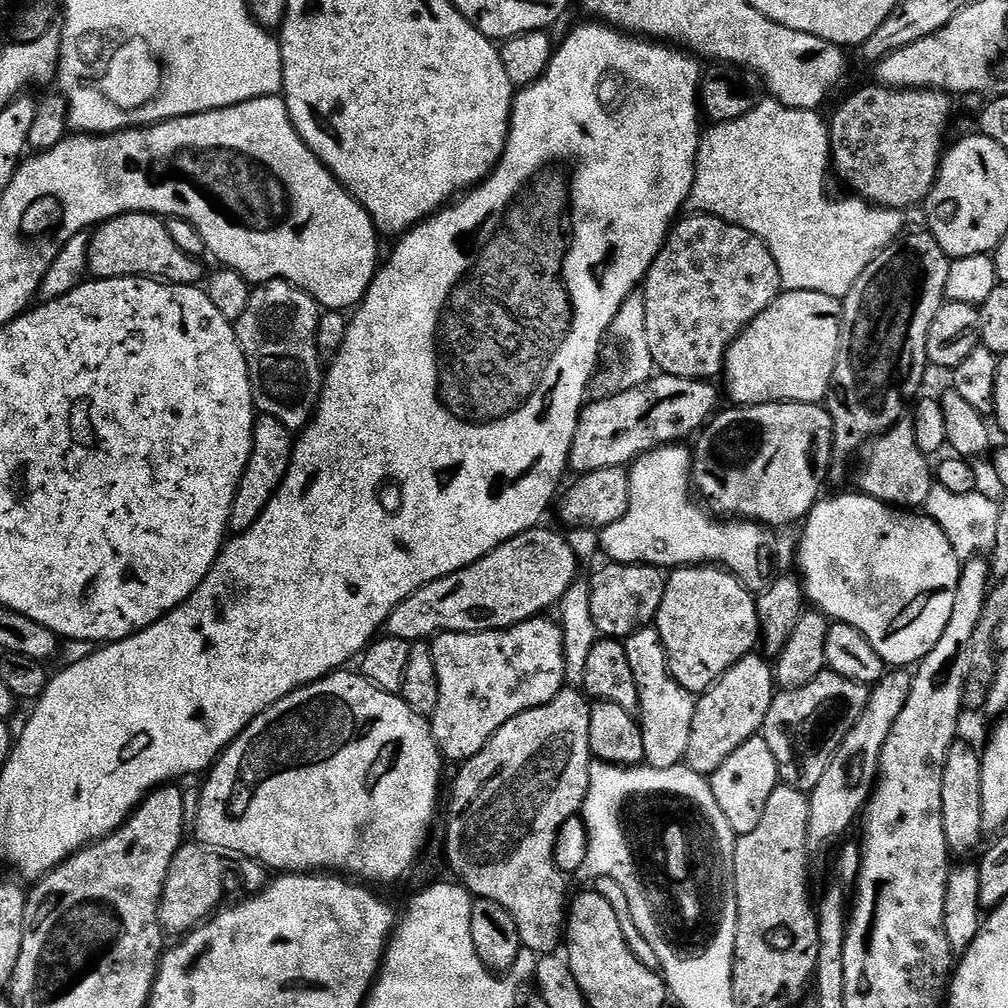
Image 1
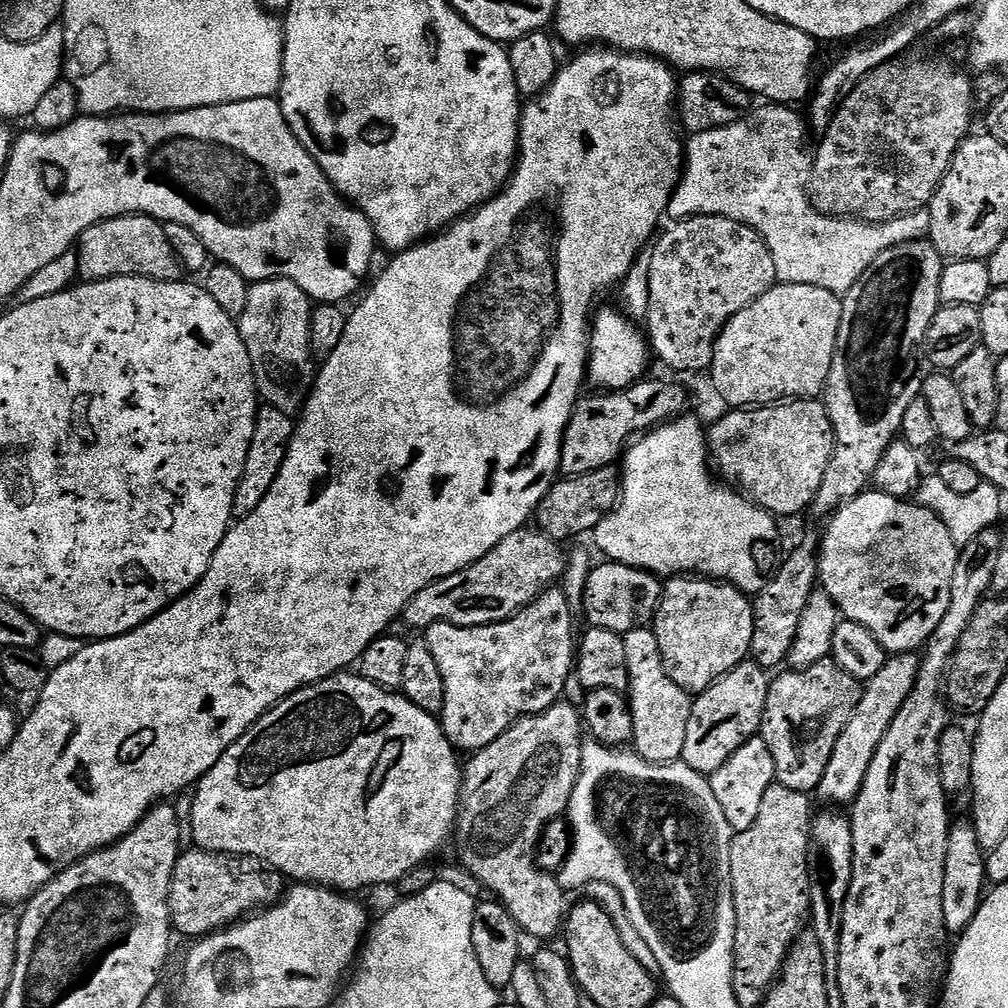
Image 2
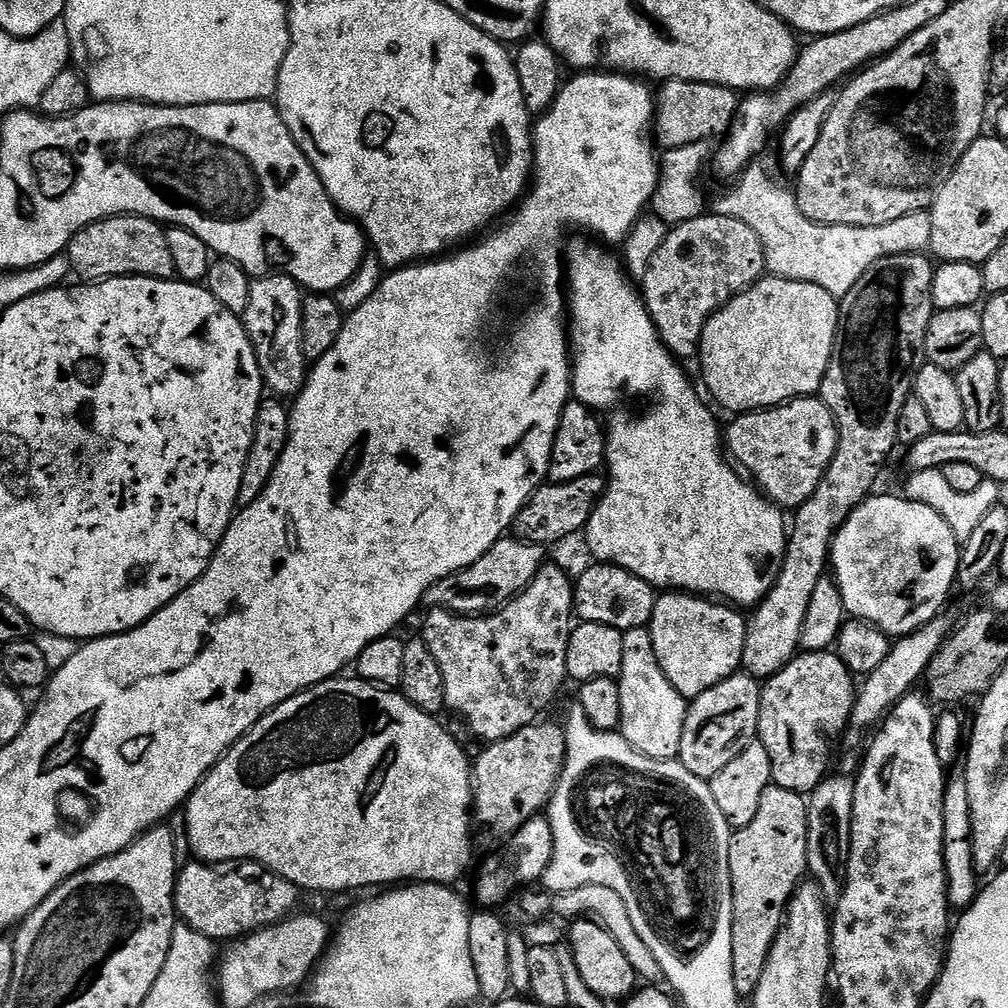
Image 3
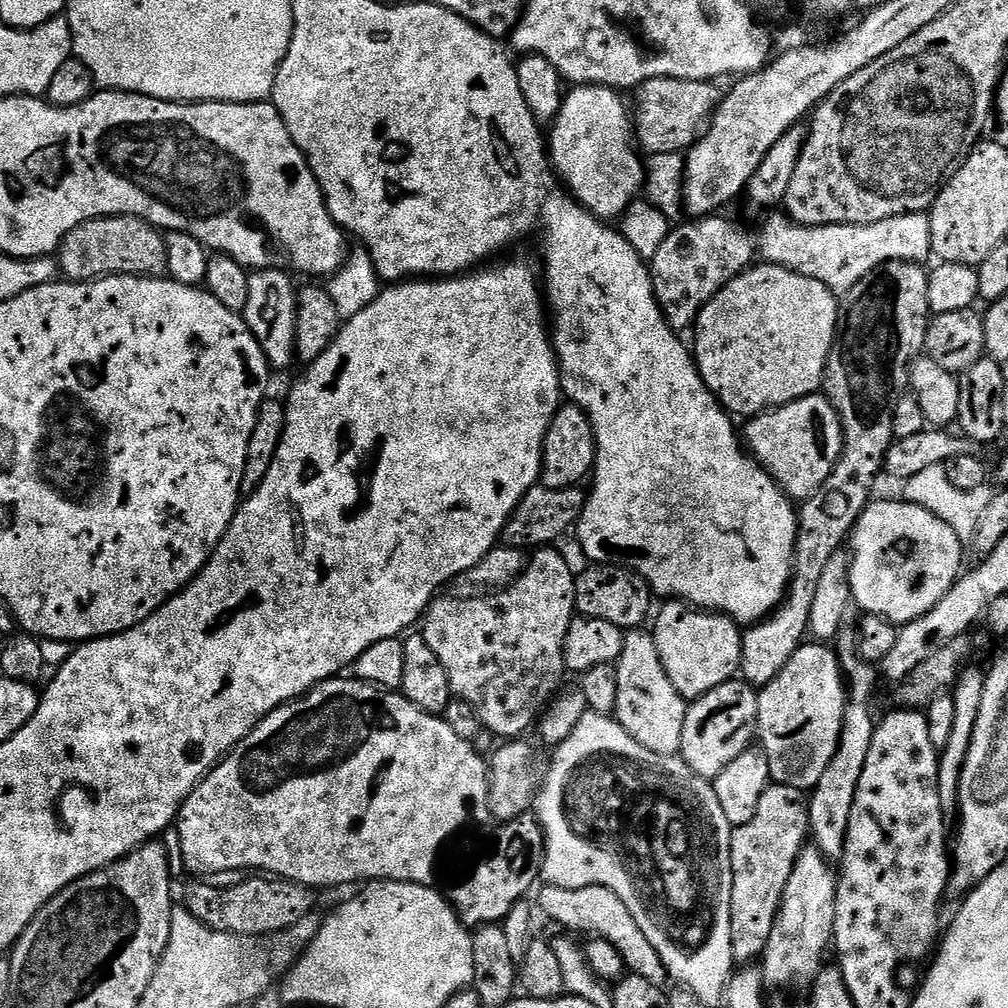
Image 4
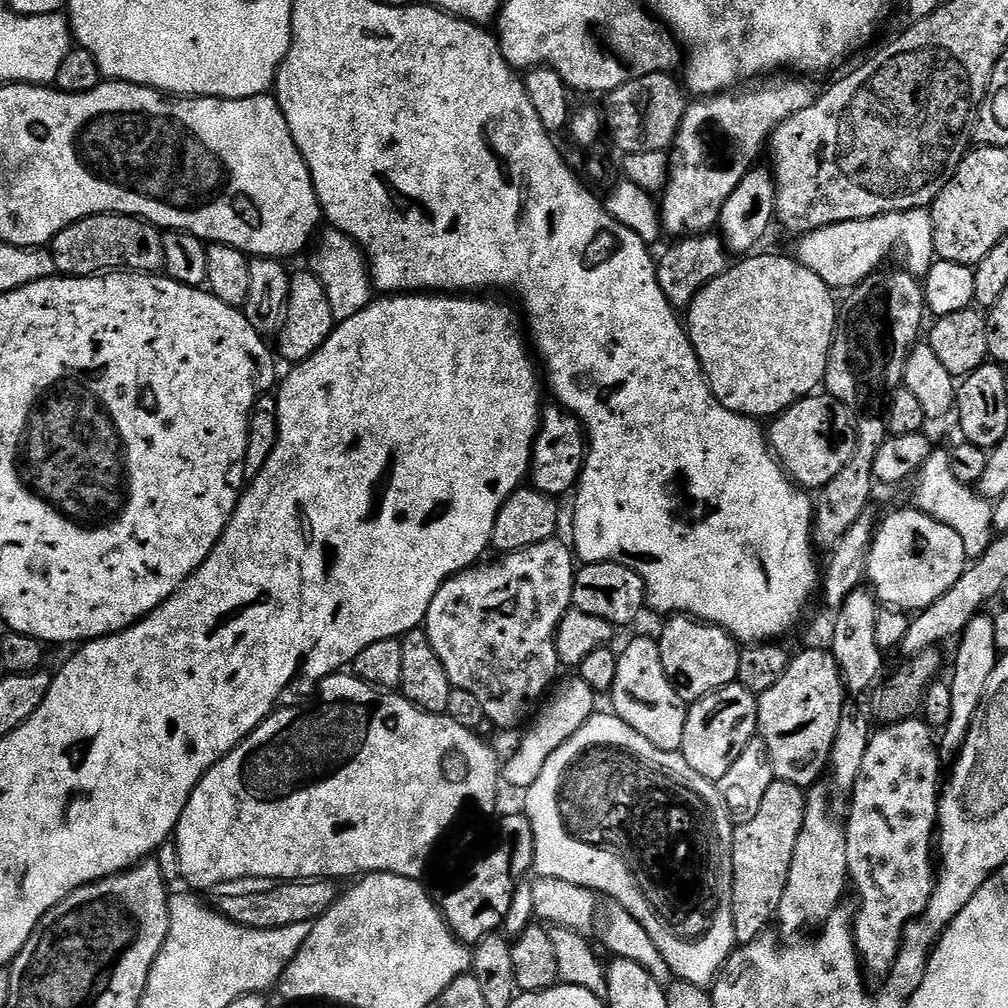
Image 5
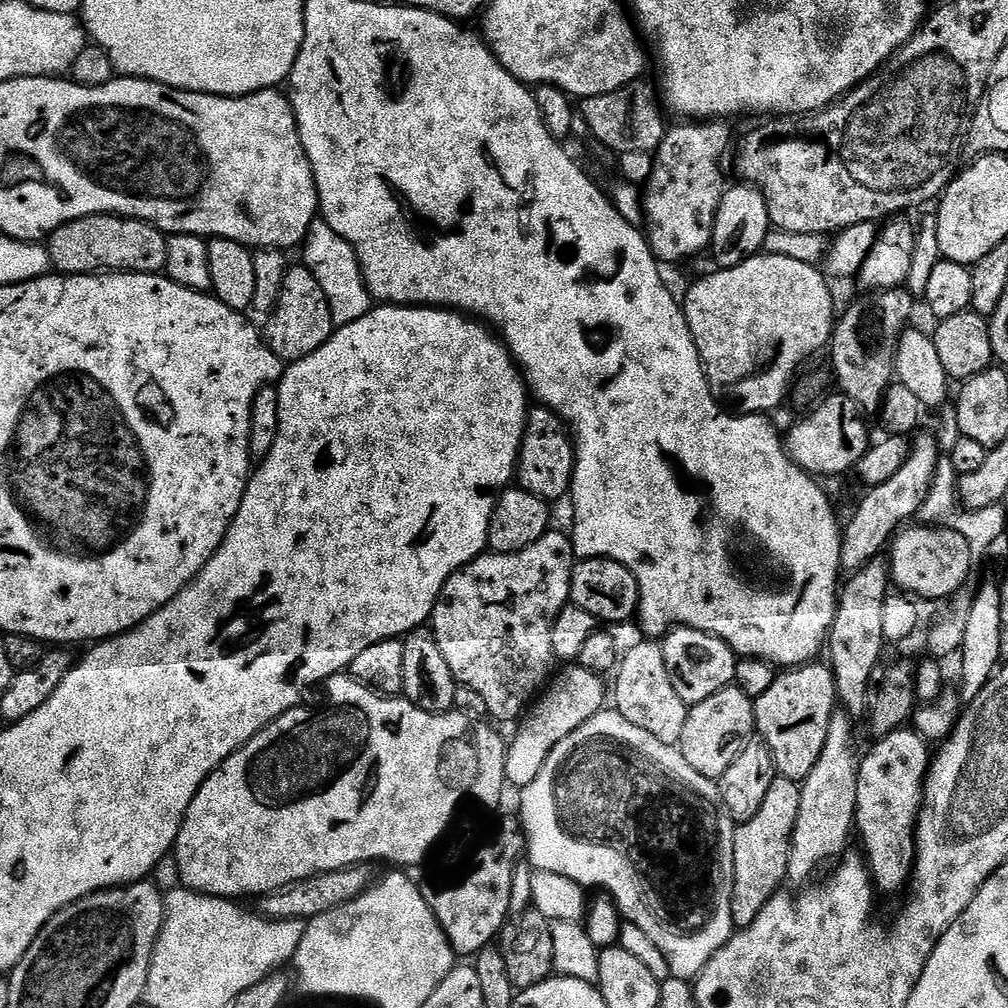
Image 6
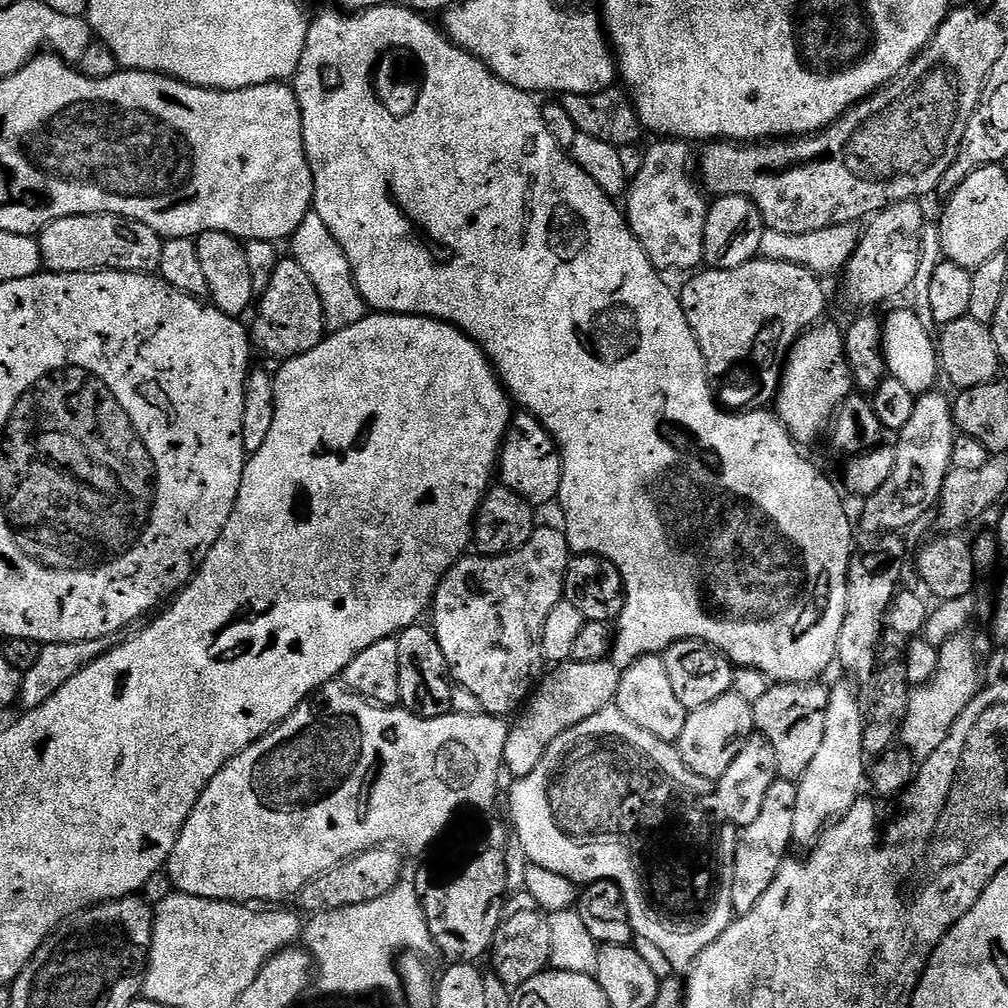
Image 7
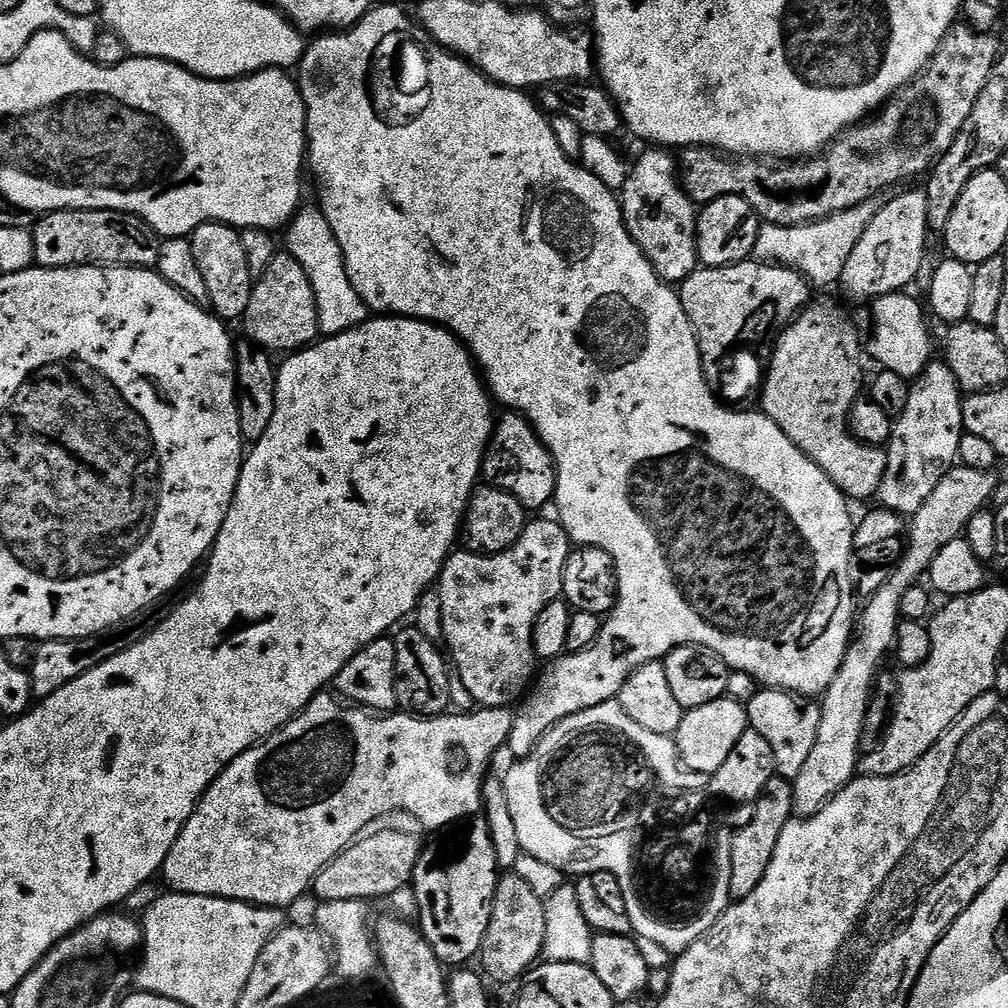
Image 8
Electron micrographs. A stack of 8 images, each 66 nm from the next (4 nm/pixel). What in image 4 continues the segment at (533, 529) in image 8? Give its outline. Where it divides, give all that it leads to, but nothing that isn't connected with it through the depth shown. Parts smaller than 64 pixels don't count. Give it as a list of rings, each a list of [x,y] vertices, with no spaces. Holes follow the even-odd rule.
[[[545,546],[531,553],[530,559],[527,561],[526,567],[521,572],[516,583],[509,584],[507,588],[499,589],[491,594],[481,595],[479,598],[468,598],[472,600],[455,600],[452,596],[444,596],[440,594],[433,599],[428,605],[427,612],[422,617],[422,635],[424,641],[430,646],[430,650],[434,650],[434,654],[438,654],[438,662],[442,662],[442,667],[446,669],[446,674],[450,678],[450,686],[452,687],[452,695],[457,701],[465,700],[470,707],[476,711],[476,716],[493,732],[496,736],[504,736],[500,738],[520,738],[525,734],[524,731],[528,727],[535,725],[540,717],[544,715],[544,709],[552,703],[554,697],[561,691],[564,676],[566,677],[566,669],[564,667],[564,643],[566,642],[566,630],[570,630],[570,622],[577,615],[576,611],[576,577],[577,573],[572,572],[572,568],[568,565],[568,560],[557,549],[552,546]]]

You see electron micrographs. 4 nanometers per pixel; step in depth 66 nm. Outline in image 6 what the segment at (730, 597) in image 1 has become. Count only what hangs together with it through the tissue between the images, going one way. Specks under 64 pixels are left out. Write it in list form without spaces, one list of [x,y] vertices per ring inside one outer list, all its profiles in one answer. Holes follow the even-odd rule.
[[[685,628],[672,629],[663,637],[664,657],[666,658],[666,674],[670,674],[670,682],[678,698],[686,705],[706,702],[710,694],[718,694],[718,690],[729,687],[736,679],[737,655],[732,647],[722,638],[706,634],[702,630]]]

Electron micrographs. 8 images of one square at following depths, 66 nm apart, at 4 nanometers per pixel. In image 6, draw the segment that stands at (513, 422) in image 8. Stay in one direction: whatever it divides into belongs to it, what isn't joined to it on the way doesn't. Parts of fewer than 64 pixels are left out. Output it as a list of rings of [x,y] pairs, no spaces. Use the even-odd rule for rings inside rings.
[[[529,407],[520,456],[516,459],[515,483],[538,498],[555,502],[569,495],[575,465],[576,449],[567,424],[549,408]]]

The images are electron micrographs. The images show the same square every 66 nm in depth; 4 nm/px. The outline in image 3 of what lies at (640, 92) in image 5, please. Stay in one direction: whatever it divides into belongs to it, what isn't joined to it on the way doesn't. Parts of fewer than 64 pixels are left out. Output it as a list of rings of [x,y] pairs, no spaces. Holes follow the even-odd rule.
[[[666,80],[659,85],[659,88],[654,96],[656,101],[654,140],[664,150],[703,144],[711,141],[711,136],[723,137],[740,108],[741,97],[737,89],[727,88],[721,84],[693,80]]]

